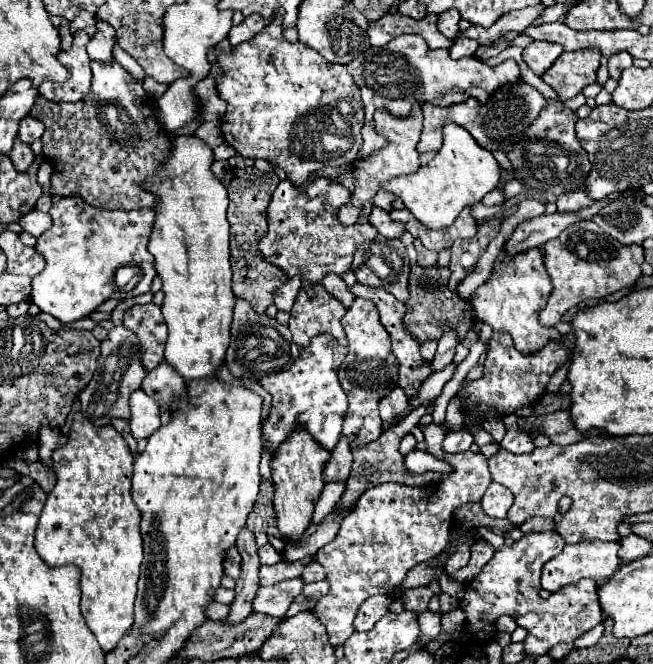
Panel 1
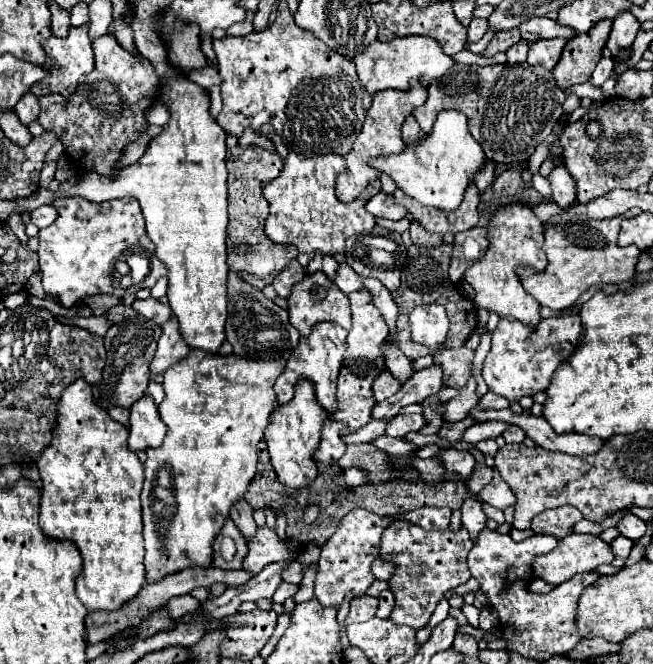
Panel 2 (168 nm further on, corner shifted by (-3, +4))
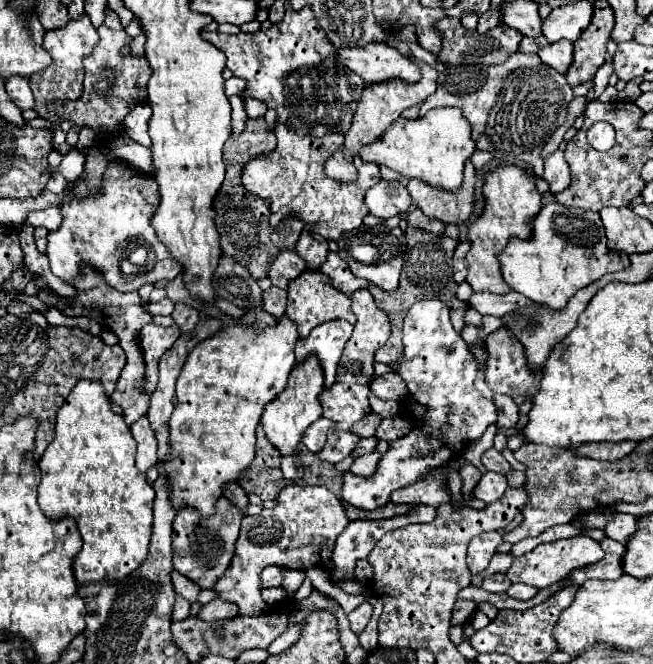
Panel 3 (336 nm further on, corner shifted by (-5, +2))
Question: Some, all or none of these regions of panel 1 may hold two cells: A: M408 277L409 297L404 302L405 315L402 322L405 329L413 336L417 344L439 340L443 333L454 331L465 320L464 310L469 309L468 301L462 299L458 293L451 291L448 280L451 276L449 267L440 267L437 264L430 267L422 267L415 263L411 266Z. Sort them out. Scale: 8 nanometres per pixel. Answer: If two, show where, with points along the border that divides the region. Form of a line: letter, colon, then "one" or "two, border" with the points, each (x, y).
A: one

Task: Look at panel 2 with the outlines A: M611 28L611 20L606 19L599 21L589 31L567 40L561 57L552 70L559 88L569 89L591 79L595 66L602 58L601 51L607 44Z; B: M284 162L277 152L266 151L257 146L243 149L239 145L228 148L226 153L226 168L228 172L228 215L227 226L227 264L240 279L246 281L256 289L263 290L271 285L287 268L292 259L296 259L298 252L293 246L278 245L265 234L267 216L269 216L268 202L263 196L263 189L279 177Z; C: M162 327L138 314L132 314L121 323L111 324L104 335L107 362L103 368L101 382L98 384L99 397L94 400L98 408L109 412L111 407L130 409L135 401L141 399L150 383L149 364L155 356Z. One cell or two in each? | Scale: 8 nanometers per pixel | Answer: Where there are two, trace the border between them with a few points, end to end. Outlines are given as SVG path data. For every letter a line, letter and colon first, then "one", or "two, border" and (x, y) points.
A: one
B: one
C: one

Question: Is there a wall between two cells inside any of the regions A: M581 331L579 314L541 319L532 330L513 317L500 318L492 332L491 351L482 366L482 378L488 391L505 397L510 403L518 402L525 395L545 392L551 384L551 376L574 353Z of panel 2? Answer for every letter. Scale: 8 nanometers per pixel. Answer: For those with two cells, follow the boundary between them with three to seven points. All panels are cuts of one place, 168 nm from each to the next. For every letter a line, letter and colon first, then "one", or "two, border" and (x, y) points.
A: one

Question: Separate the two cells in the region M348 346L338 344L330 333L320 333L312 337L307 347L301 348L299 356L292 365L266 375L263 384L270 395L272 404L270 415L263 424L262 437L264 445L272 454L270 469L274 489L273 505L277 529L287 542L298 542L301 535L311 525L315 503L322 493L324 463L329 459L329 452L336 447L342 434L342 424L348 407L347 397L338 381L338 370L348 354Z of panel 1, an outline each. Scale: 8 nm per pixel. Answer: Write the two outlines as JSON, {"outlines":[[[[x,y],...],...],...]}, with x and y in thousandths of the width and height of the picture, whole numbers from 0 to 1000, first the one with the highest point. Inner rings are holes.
{"outlines":[[[[490,502],[478,508],[470,523],[459,526],[458,536],[447,550],[406,566],[403,578],[417,595],[417,614],[403,639],[401,658],[415,684],[420,684],[426,670],[441,660],[453,642],[469,645],[478,660],[501,679],[507,681],[515,673],[533,613],[531,598],[516,565],[533,527],[533,521],[518,518],[505,502]]],[[[453,642],[440,661],[426,670],[417,684],[413,706],[420,736],[418,761],[424,797],[440,816],[456,816],[461,806],[476,791],[482,758],[493,742],[496,697],[504,691],[504,679],[464,642]]]]}

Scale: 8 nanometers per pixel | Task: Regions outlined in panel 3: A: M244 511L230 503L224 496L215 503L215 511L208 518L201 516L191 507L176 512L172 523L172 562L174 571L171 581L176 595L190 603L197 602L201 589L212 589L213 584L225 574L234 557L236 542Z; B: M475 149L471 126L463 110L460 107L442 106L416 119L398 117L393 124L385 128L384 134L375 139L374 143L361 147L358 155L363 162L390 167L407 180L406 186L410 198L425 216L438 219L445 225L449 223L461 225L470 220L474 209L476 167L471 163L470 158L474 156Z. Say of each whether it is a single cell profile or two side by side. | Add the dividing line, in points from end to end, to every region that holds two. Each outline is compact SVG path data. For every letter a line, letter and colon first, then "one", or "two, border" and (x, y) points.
A: two, border (174, 570), (178, 570), (187, 576), (200, 589)
B: two, border (469, 160), (463, 165), (462, 181), (454, 190), (430, 185), (418, 178), (407, 180)

